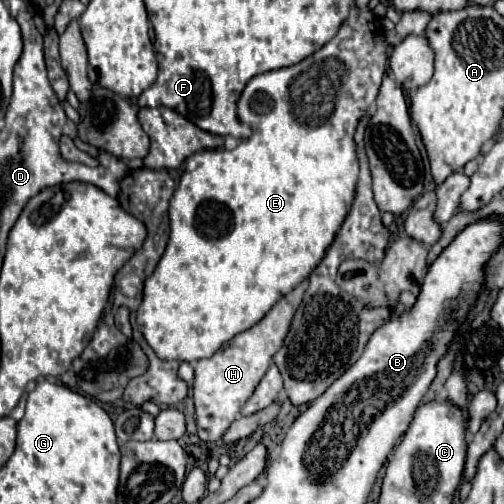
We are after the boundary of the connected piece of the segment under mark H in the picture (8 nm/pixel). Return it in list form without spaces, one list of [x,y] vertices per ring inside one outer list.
[[[289,296],[289,300],[281,298],[263,320],[259,320],[253,328],[237,334],[231,338],[225,346],[221,346],[211,358],[199,360],[195,366],[195,382],[193,382],[193,402],[195,402],[195,420],[197,420],[197,434],[205,442],[217,442],[225,430],[231,426],[231,422],[237,418],[239,410],[247,402],[247,398],[257,388],[259,380],[267,372],[273,354],[283,346],[283,340],[289,332],[291,318],[295,314],[295,304]]]

